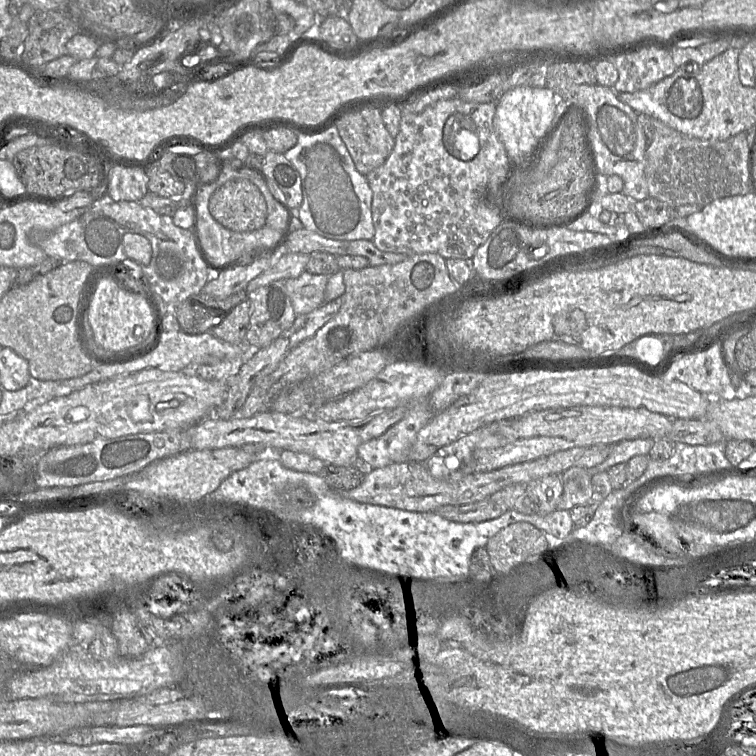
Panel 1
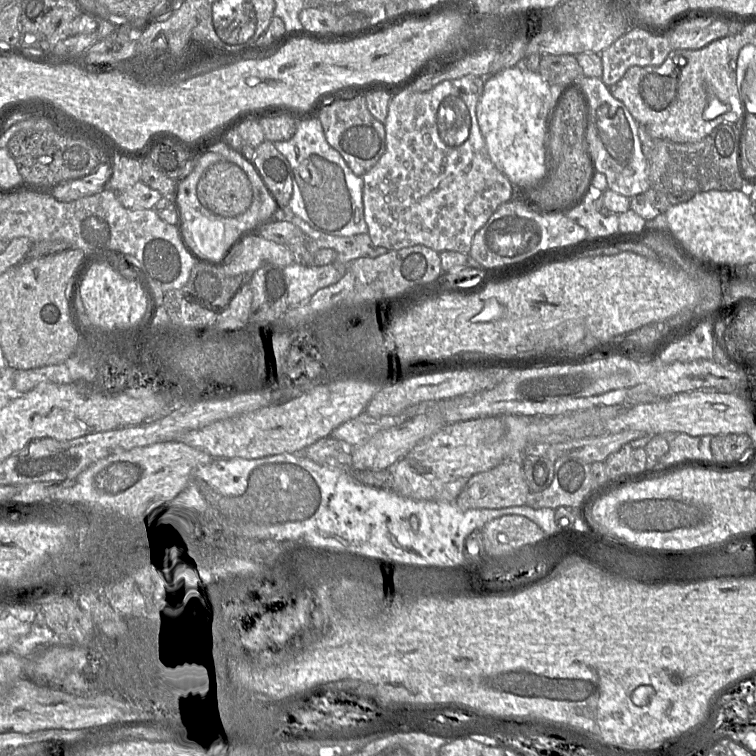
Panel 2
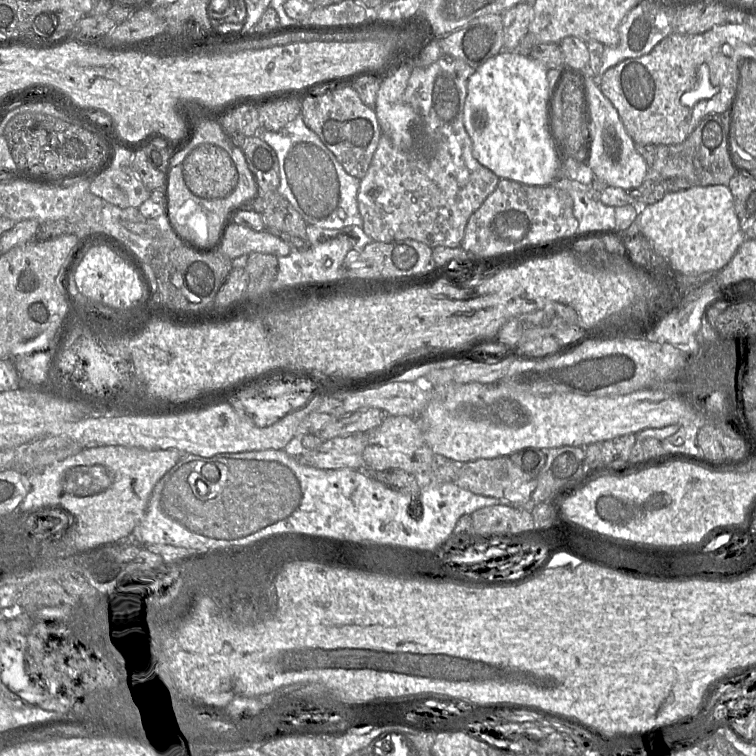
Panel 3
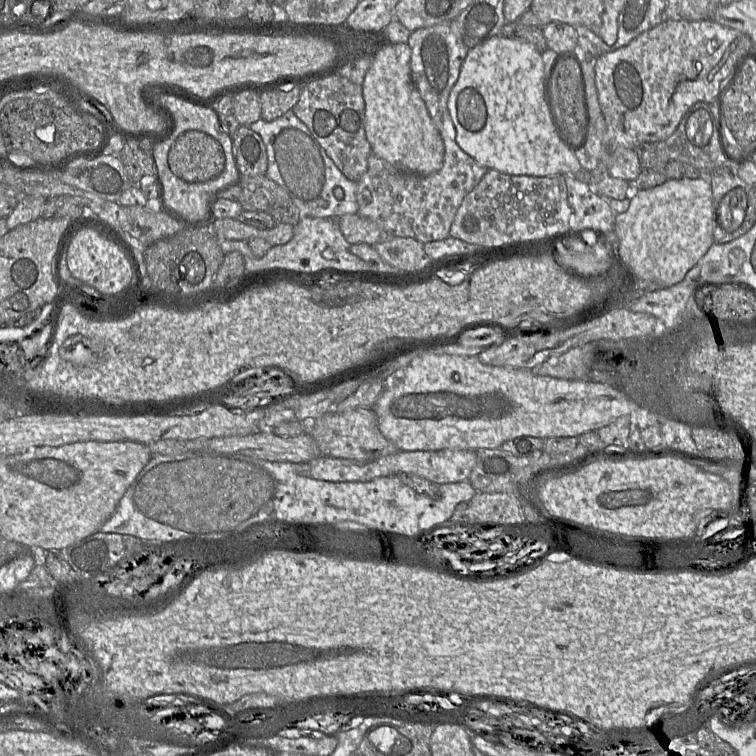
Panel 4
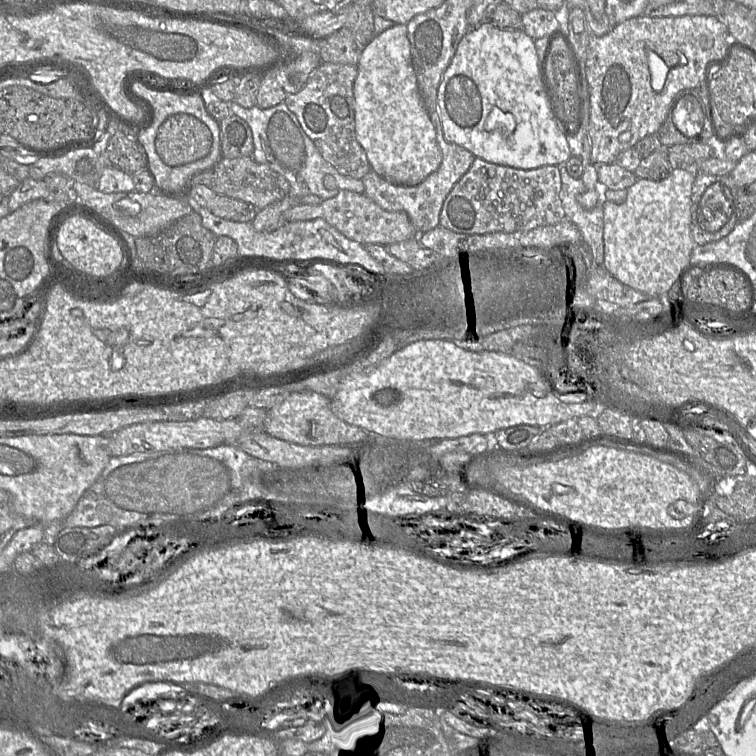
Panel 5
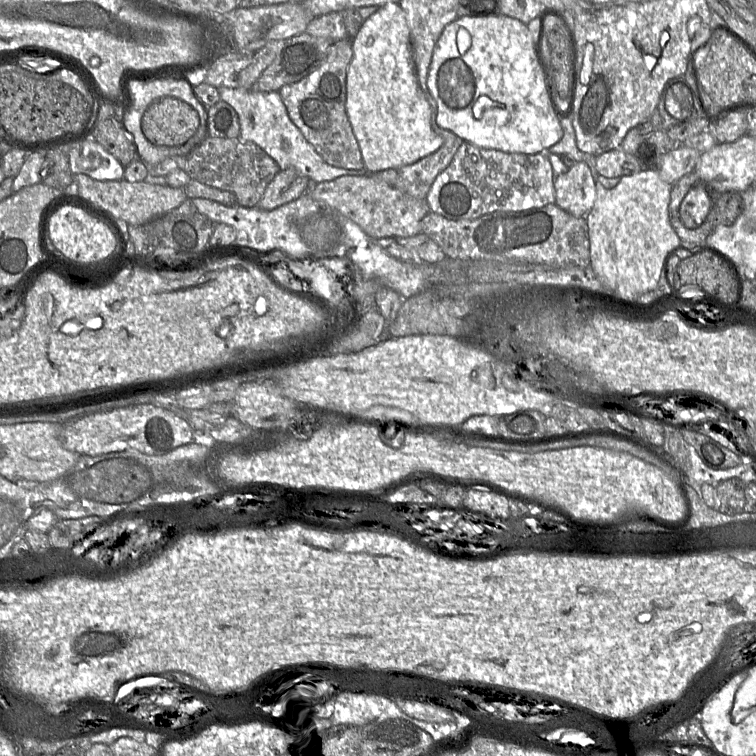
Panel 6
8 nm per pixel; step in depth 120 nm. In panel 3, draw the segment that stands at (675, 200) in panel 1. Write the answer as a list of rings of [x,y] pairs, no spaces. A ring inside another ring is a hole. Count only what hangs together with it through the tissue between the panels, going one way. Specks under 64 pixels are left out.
[[[730,111],[704,116],[689,137],[680,144],[656,145],[655,160],[649,168],[648,177],[658,180],[683,178],[693,186],[727,185],[736,174],[729,146]]]

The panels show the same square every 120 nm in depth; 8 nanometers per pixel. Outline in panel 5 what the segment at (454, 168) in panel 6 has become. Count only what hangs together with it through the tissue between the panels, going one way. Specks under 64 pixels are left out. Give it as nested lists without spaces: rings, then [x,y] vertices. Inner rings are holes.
[[[476,157],[470,169],[454,185],[446,197],[440,213],[440,225],[455,232],[470,234],[513,233],[555,225],[566,219],[560,198],[561,185],[559,168],[554,165],[524,170],[490,163]]]

